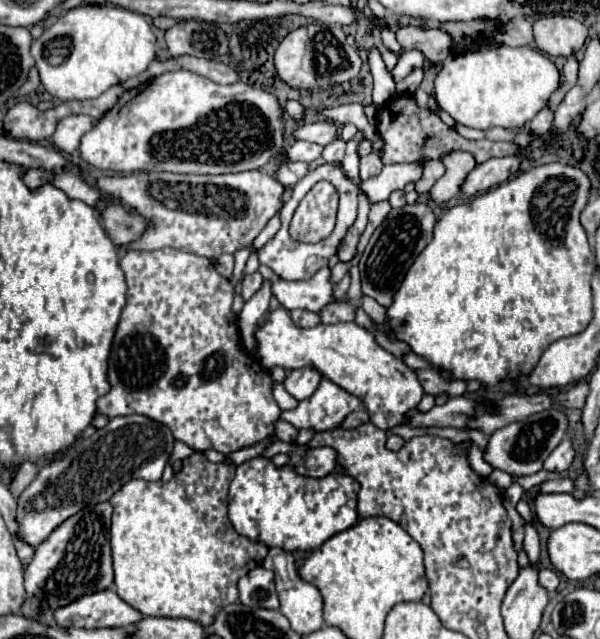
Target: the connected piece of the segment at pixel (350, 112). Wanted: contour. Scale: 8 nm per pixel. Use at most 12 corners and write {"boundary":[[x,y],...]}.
{"boundary":[[357,102],[315,110],[335,124],[355,124],[379,152],[379,134]]}

